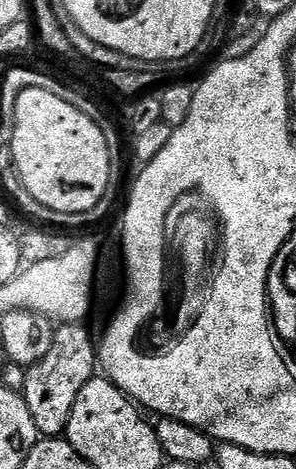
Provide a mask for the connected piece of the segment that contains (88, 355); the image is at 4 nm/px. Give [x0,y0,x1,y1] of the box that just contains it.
[21,322,97,438]

